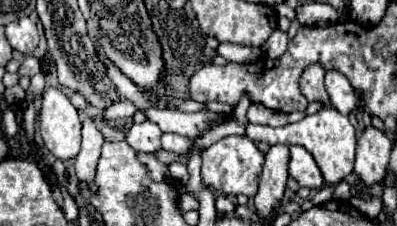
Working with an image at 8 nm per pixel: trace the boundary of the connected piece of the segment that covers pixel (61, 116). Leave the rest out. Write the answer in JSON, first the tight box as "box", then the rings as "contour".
{"box":[38,89,80,161],"contour":[[[60,89],[44,91],[38,125],[48,151],[56,159],[68,161],[80,153],[80,117]]]}

